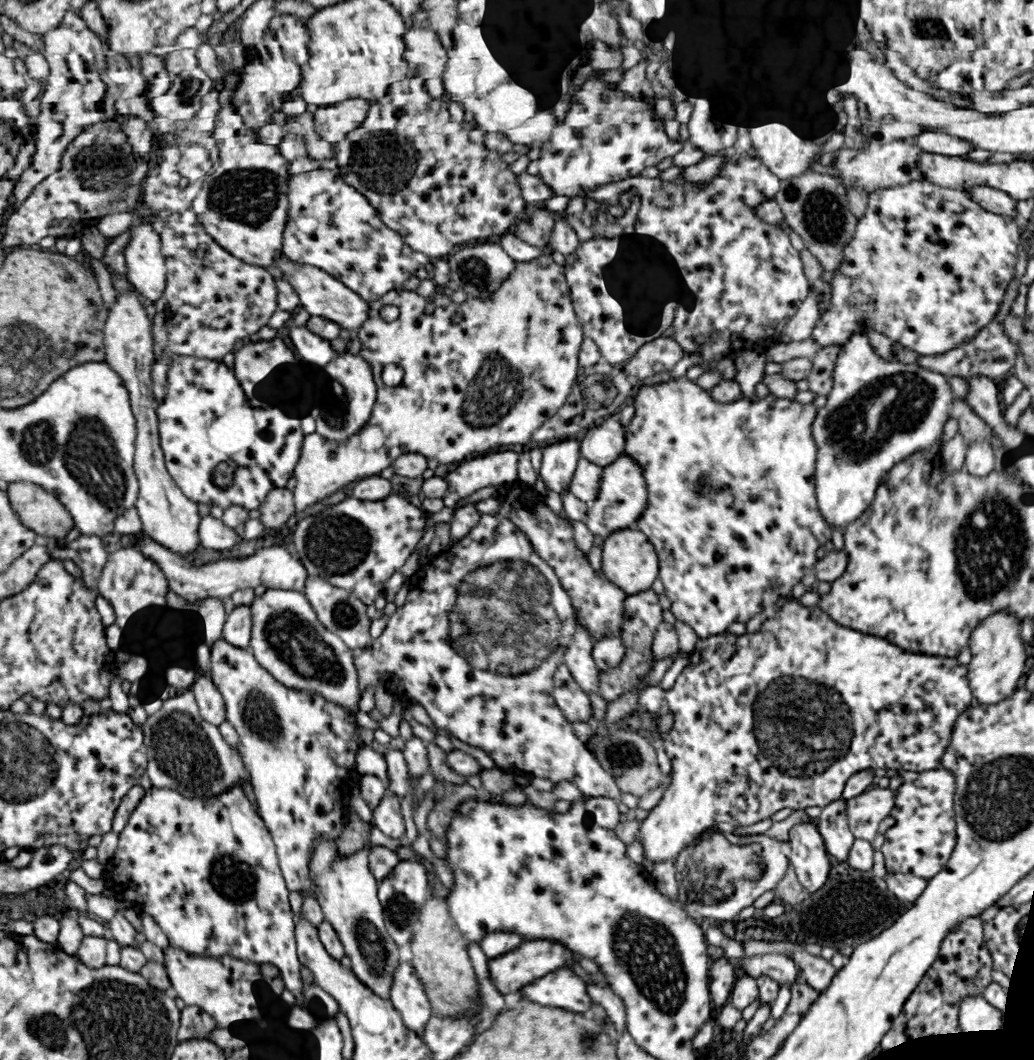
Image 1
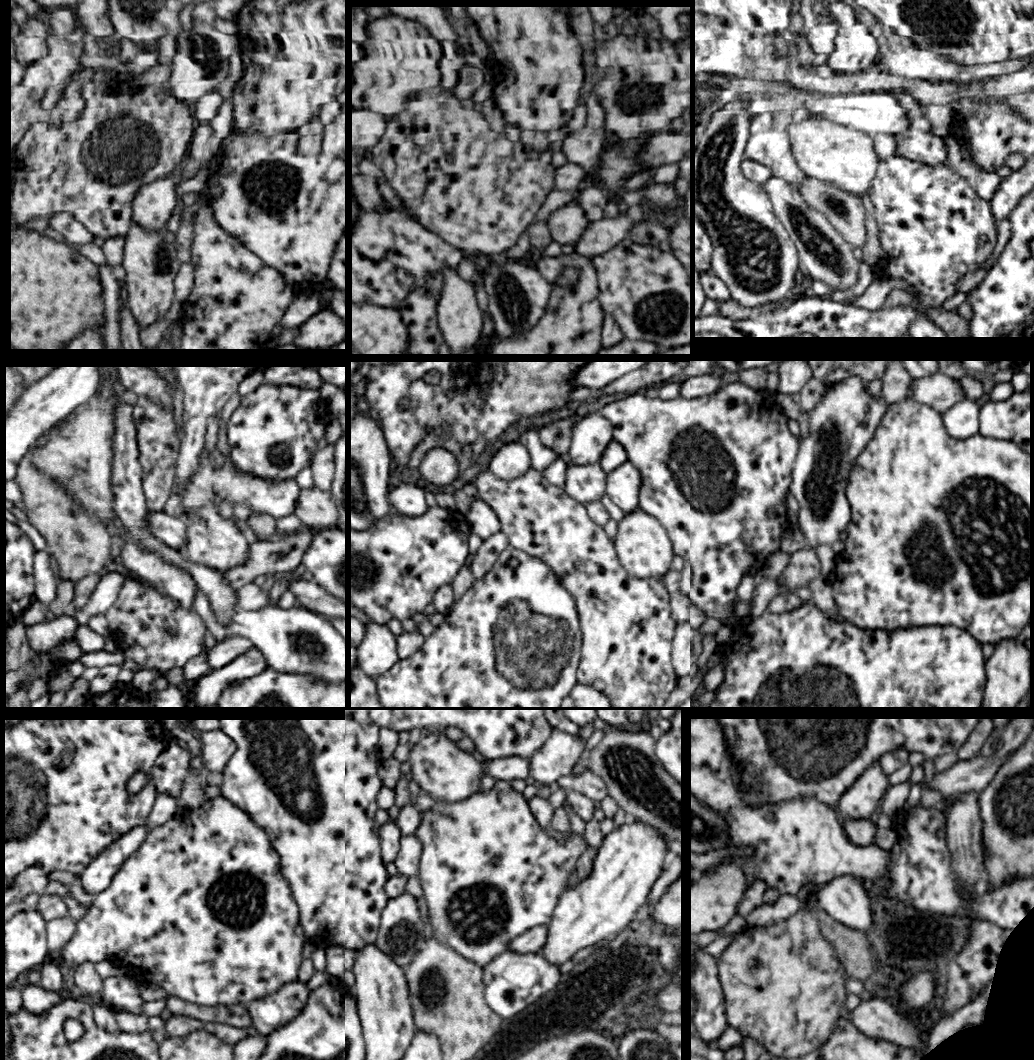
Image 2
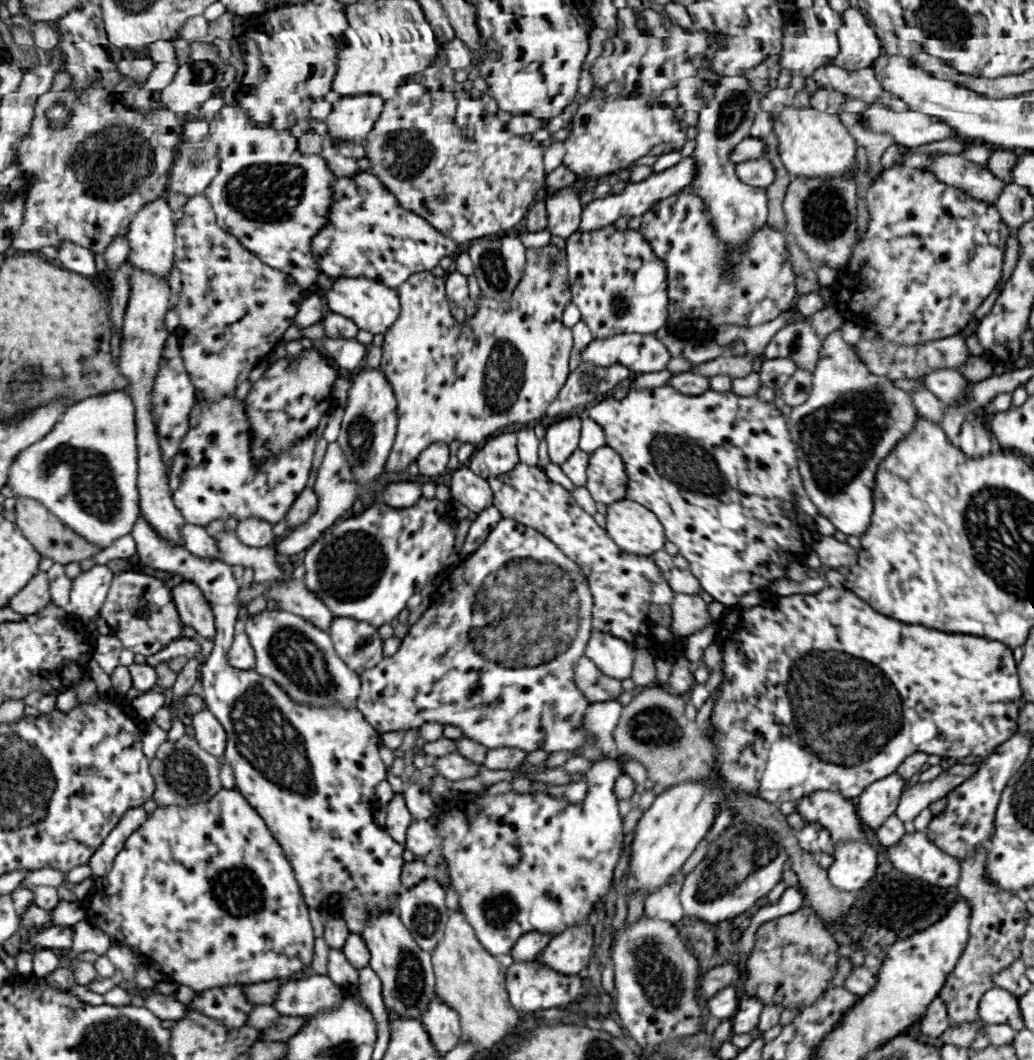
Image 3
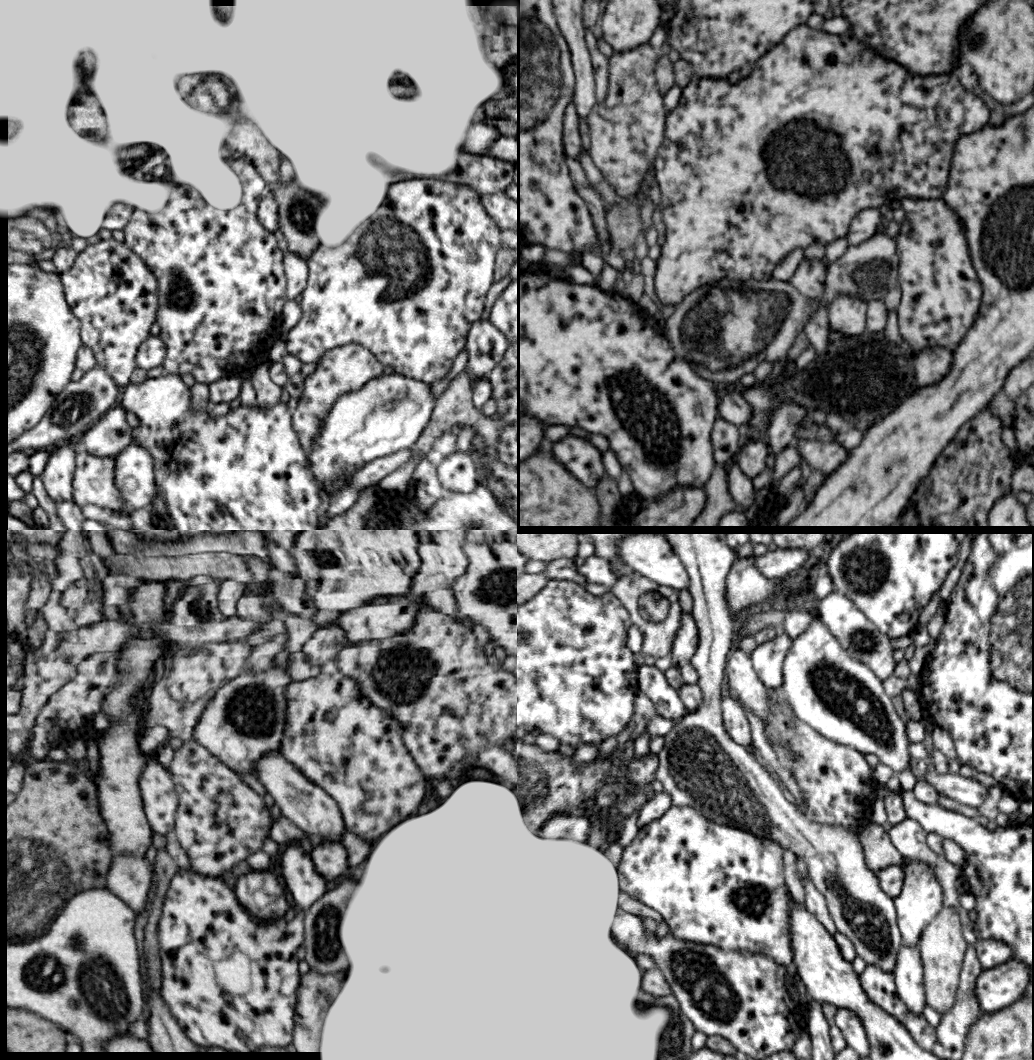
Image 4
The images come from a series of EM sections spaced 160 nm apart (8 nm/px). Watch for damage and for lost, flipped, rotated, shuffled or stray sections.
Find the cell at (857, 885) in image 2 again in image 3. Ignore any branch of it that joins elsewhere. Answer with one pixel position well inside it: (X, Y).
(852, 864)

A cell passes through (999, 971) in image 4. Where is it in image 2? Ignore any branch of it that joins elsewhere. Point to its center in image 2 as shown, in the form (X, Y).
(630, 857)

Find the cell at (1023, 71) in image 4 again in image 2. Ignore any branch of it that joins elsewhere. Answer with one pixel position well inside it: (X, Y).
(1008, 672)

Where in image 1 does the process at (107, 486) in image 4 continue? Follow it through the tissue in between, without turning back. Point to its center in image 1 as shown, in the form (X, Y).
(585, 484)

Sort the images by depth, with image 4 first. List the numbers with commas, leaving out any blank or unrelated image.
4, 1, 3, 2

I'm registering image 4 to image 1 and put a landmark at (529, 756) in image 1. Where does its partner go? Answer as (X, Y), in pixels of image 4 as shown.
(540, 224)

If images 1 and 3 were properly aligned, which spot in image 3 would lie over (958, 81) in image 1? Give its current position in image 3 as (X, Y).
(974, 68)

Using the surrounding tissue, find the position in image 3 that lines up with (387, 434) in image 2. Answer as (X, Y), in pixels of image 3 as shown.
(396, 420)

